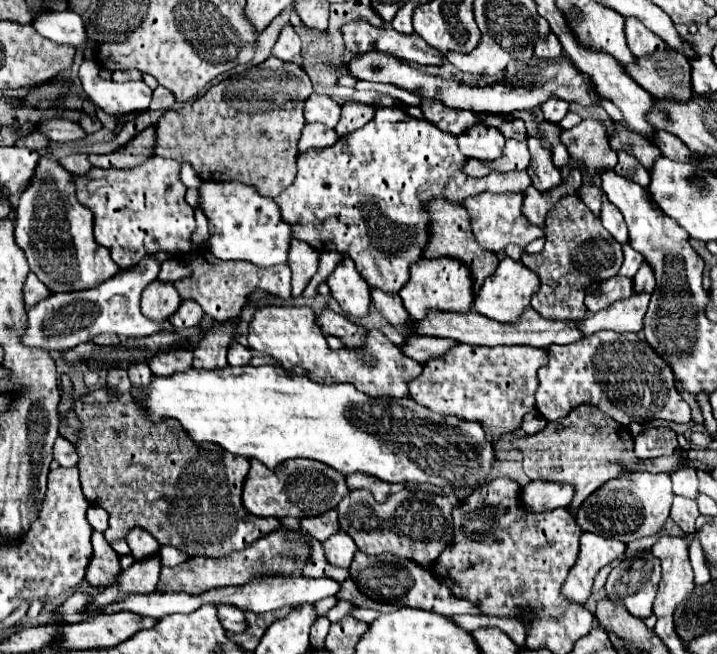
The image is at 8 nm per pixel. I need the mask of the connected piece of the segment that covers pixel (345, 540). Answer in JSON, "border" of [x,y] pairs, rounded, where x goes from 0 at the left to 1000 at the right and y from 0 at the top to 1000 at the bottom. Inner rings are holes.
{"border":[[[470,812],[467,818],[462,818],[456,827],[450,827],[450,836],[456,858],[470,867],[487,867],[498,843],[492,824],[481,812]]]}

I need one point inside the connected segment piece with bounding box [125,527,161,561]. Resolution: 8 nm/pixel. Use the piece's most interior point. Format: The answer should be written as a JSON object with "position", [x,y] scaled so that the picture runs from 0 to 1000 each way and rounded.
{"position":[199,832]}

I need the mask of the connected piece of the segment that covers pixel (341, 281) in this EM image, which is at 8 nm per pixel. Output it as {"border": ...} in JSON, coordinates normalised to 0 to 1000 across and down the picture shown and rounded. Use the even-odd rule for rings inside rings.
{"border":[[[478,393],[478,402],[456,424],[462,451],[470,457],[476,472],[492,485],[509,485],[517,463],[517,442],[512,430],[501,420],[495,402],[487,393]]]}

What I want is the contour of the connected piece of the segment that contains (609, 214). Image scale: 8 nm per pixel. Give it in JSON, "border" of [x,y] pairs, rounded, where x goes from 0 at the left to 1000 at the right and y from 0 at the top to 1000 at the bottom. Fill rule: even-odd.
{"border":[[[841,310],[835,332],[838,332],[838,338],[841,338],[841,347],[844,347],[866,375],[874,372],[874,344],[869,341],[866,323],[863,323],[855,310]]]}

